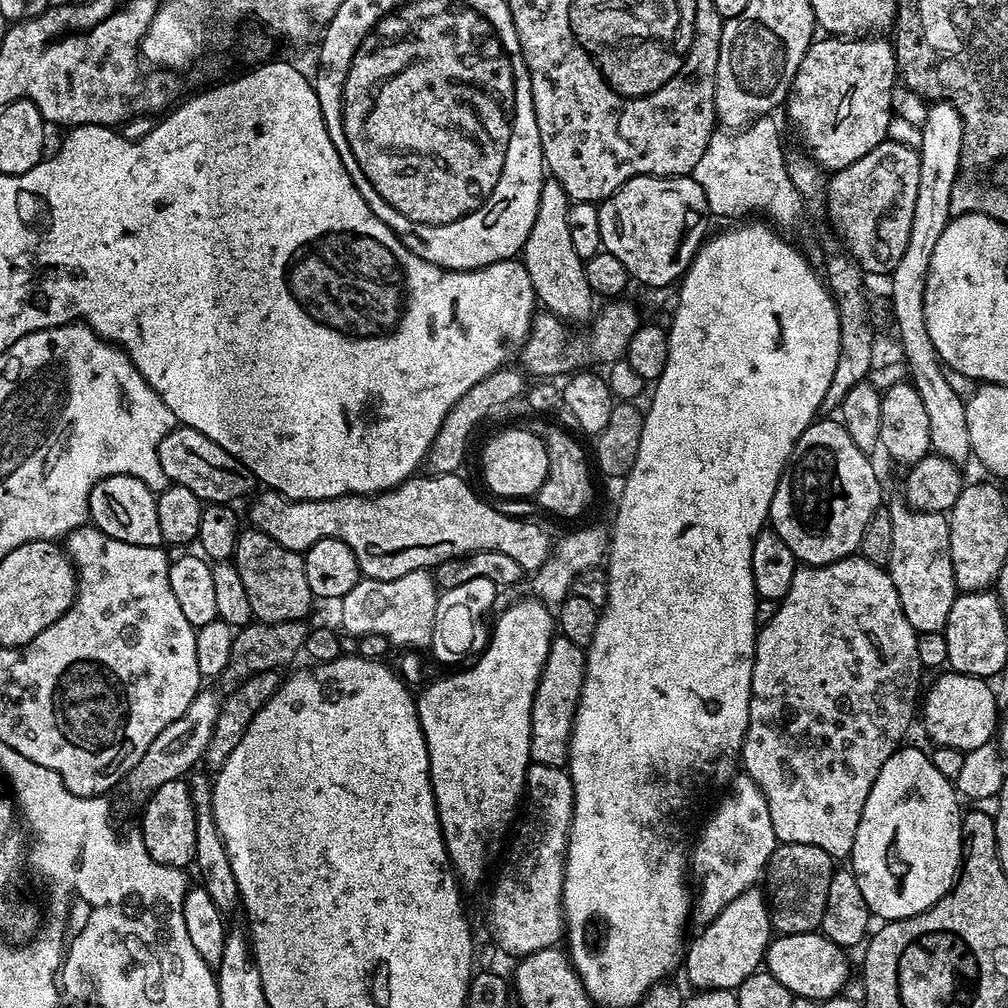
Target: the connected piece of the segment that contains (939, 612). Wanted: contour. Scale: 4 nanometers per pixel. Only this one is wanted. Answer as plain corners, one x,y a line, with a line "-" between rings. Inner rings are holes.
907,503
887,505
890,518
894,522
894,543
890,550
887,570
894,582
894,590
898,590
898,602
902,602
902,614
906,614
906,622
918,634
922,632
943,632
946,618
950,618
950,606
954,606
958,589
954,578
954,566
950,558
950,526
947,515
943,512
919,512
909,508

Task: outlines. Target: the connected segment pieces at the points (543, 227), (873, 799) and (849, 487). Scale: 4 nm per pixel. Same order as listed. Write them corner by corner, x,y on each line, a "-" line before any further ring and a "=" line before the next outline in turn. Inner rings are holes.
545,179
542,194
538,200
538,214
534,218
534,226
530,226
530,234
524,243
522,263
526,266
526,274
530,274
530,286
534,286
537,301
552,315
565,322
587,321
593,315
592,300
594,293
590,290
590,282
586,282
584,259
574,251
574,241
570,239
570,201
566,190
556,179
=
901,750
890,754
890,758
886,758
882,770
878,770
878,778
874,778
874,786
870,786
866,806
862,806
862,818
858,822
858,834
854,834
854,846
850,857
850,863
852,863
850,864
850,870
858,882
858,890
862,890
862,898
866,898
866,906
873,917
881,916
879,919
884,922
910,918
914,914
925,912
927,908
934,906
934,902
941,900
952,889
952,885
956,883
956,877
962,867
964,839
960,829
962,819
962,807
960,808
960,804
962,804
962,800
957,793
955,783
948,780
946,774
942,774
934,767
931,755
927,751
907,752
907,750
=
817,419
798,438
774,490
768,511
771,531
776,532
778,538
786,542
786,546
790,546
801,565
822,566
853,555
862,542
862,530
866,530
866,522
870,522
870,518
882,506
880,480
868,461
871,460
869,453
854,446
850,434
846,434
839,419
824,419
828,420

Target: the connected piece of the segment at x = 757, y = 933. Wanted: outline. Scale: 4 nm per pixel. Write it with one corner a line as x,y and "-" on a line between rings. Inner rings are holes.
759,887
748,888
722,914
715,916
708,924
699,929
700,937
687,945
684,959
682,961
682,972
688,975
688,980
693,984
693,989
707,990
710,988
726,988
735,990
739,988
750,974
754,974
764,963
764,953
768,951
768,945
774,939
772,919
768,913
767,895

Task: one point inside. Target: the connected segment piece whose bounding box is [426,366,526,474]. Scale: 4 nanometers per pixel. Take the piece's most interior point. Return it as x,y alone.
447,452

